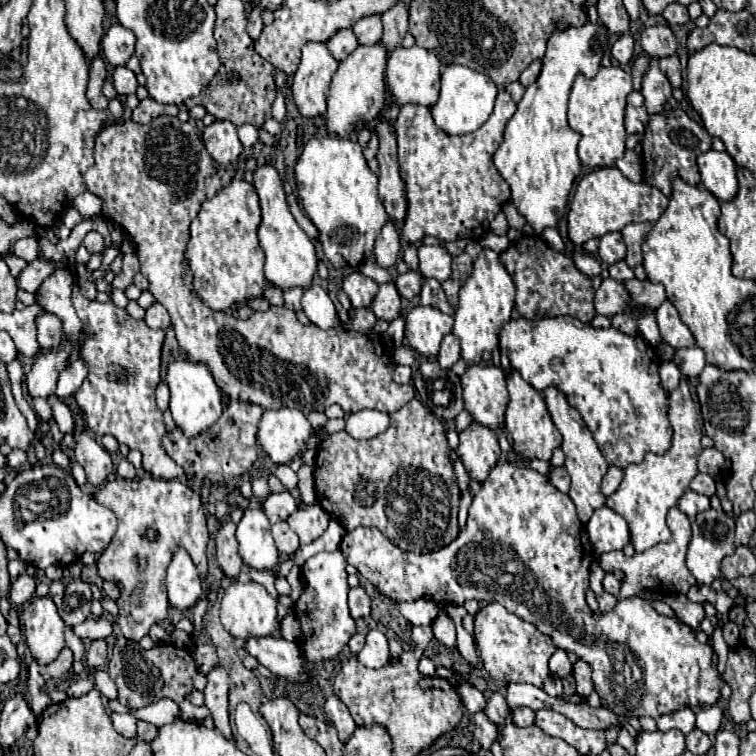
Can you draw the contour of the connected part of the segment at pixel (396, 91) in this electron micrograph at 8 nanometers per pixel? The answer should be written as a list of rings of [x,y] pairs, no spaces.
[[[421,46],[395,48],[389,56],[389,62],[387,62],[385,80],[393,92],[393,96],[397,98],[397,105],[386,111],[381,110],[378,117],[393,124],[403,104],[413,102],[413,104],[433,106],[433,102],[437,102],[437,98],[439,98],[439,68],[441,68],[441,62],[437,60],[437,56],[431,50],[425,50]]]

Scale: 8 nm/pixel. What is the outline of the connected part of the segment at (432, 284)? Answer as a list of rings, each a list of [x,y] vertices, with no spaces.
[[[435,278],[425,280],[425,286],[423,286],[419,298],[421,298],[421,304],[425,304],[425,306],[437,306],[441,312],[445,312],[449,316],[455,314],[455,308],[447,302],[445,292],[443,292],[441,284]]]

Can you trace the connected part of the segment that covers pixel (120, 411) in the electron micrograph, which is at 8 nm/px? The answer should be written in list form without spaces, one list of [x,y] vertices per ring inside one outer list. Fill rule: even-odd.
[[[79,288],[73,290],[73,304],[79,314],[79,318],[85,318],[87,322],[87,338],[81,344],[81,356],[89,364],[89,374],[81,388],[75,392],[75,400],[85,412],[85,422],[87,428],[95,436],[105,436],[111,434],[117,438],[119,444],[127,444],[129,448],[135,448],[143,454],[143,470],[149,472],[153,478],[177,478],[183,474],[183,470],[161,450],[161,436],[165,434],[165,424],[163,424],[163,414],[155,406],[155,386],[159,384],[159,368],[161,368],[161,346],[165,332],[163,330],[151,330],[143,320],[131,318],[125,310],[119,310],[113,302],[95,302],[87,300]]]

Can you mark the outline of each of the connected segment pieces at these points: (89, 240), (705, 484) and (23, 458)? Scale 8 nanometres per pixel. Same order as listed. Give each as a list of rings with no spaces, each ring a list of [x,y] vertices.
[[[89,232],[83,240],[83,246],[87,248],[89,254],[103,254],[105,252],[105,242],[103,242],[103,236],[97,234],[97,232]]]
[[[697,474],[691,480],[691,490],[699,492],[699,494],[705,494],[705,496],[711,496],[711,494],[715,494],[715,482],[709,474]]]
[[[11,450],[11,454],[7,456],[7,466],[13,466],[13,468],[19,468],[27,462],[27,452],[25,450]]]

